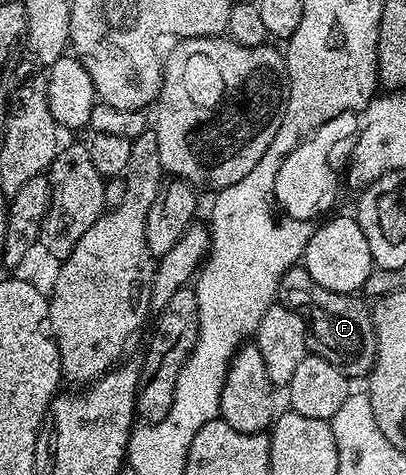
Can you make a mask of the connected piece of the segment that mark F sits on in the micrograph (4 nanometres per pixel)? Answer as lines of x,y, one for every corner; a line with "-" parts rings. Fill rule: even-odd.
305,266
289,267
278,282
277,302
296,312
308,325
308,343
313,354
324,357
351,381
365,380
378,356
378,342
371,308
357,294
336,293
316,285

